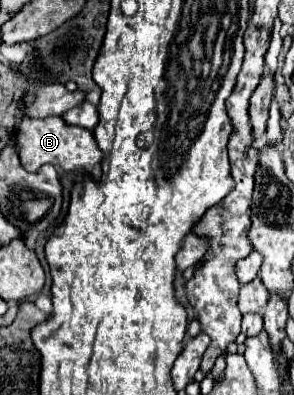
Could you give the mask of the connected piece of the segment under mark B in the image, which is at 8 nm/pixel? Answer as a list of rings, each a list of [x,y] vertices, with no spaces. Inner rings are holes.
[[[84,101],[80,107],[70,109],[62,117],[46,119],[22,119],[16,133],[16,151],[26,171],[38,171],[42,165],[54,165],[66,173],[84,173],[92,179],[100,179],[100,149],[92,137],[92,129],[98,125],[98,111],[92,103]]]

